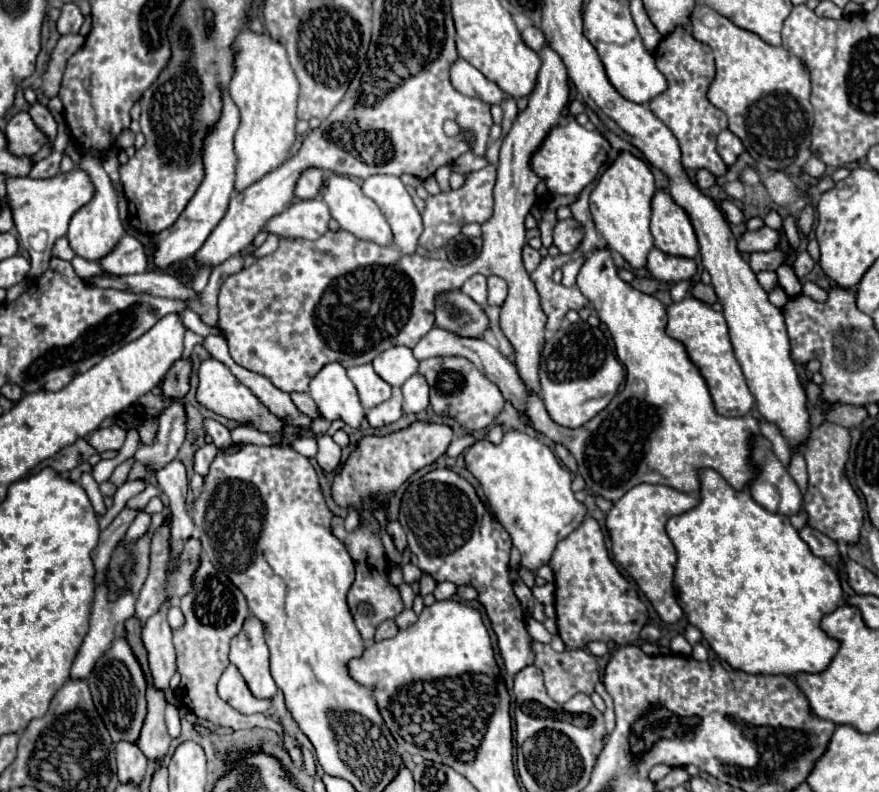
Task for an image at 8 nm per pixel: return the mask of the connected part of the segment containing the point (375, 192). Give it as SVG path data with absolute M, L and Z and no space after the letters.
M369 176L363 180L363 194L369 196L385 214L393 236L395 246L405 254L411 254L417 248L417 240L423 232L421 214L417 212L411 194L397 176Z

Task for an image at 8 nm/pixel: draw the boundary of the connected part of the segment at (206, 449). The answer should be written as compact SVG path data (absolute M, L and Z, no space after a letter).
M207 444L195 452L195 472L203 478L209 474L209 466L217 456L217 448L213 444Z

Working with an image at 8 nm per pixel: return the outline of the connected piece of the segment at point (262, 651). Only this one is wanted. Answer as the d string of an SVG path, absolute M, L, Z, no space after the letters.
M249 616L241 632L231 640L229 660L243 674L249 690L261 698L273 698L277 692L269 672L269 648L265 642L265 626L255 616Z

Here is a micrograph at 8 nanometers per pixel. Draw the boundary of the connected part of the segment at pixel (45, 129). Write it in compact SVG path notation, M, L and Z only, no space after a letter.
M35 102L35 104L31 106L29 114L31 114L33 122L37 124L37 128L47 136L49 144L53 146L53 140L55 140L55 136L57 136L57 122L53 120L51 112L49 112L45 106L41 106L39 102Z

